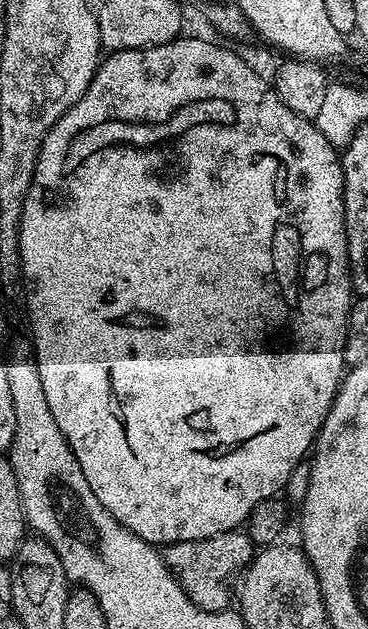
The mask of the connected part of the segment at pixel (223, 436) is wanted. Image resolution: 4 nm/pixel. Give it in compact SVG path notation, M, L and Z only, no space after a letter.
M179 35L179 36L178 36L178 38L176 38L176 40L175 40L175 41L169 41L169 42L168 42L168 43L164 43L164 44L163 44L163 45L153 45L153 46L152 46L152 47L148 47L148 48L147 48L147 49L120 49L120 50L117 50L117 51L114 51L114 52L111 52L111 53L110 53L110 54L109 54L109 56L107 56L107 57L106 57L106 58L105 58L105 60L103 60L103 61L102 61L102 62L101 62L101 64L99 64L99 66L98 66L98 70L97 70L97 71L95 71L95 72L94 72L94 78L93 78L93 79L92 79L92 83L91 83L91 84L90 84L90 86L89 86L89 87L88 87L88 91L84 91L84 95L83 95L83 96L82 96L82 98L81 98L81 99L80 99L80 100L78 100L78 101L77 101L77 103L75 103L75 105L73 105L73 106L72 106L72 108L71 108L71 109L70 109L70 110L69 110L69 111L67 111L67 112L66 112L66 113L65 113L65 115L63 115L63 116L62 116L62 118L60 118L60 119L59 119L59 121L58 121L58 122L57 122L57 123L55 123L55 125L53 125L53 127L51 127L51 129L50 129L50 133L49 133L49 134L48 134L48 136L47 136L47 137L46 137L46 138L45 138L45 139L44 139L44 143L43 143L43 144L42 144L42 146L41 146L41 147L40 147L40 155L39 155L39 156L38 156L38 162L37 162L37 163L36 163L36 171L35 171L35 172L34 172L34 178L33 178L33 179L32 179L32 183L31 183L31 184L30 184L30 186L29 186L29 187L28 187L28 191L27 191L27 192L26 192L26 203L25 203L25 205L23 205L23 207L22 207L22 218L21 218L21 219L20 219L20 223L19 223L19 224L18 224L18 256L19 256L19 258L20 258L20 273L21 273L21 276L22 276L22 277L23 277L23 278L24 278L24 289L25 289L25 292L26 292L26 294L25 294L25 297L24 297L24 305L25 305L25 308L26 308L26 309L27 309L27 310L28 310L28 329L29 329L29 332L30 332L30 333L31 333L31 334L32 334L32 340L33 340L33 342L34 342L34 364L35 364L35 365L37 365L37 366L38 366L38 369L39 369L39 370L40 370L40 372L42 372L42 382L43 382L43 383L44 383L44 399L48 399L48 411L52 411L52 419L56 419L56 427L60 427L60 431L61 431L61 432L62 432L62 434L63 434L63 435L64 435L64 439L65 439L65 440L66 440L66 441L67 441L67 443L69 443L69 445L70 445L70 446L71 446L71 447L72 447L72 451L73 451L73 452L74 452L74 454L75 454L75 455L76 455L76 463L80 463L80 467L81 467L81 468L82 468L82 474L83 474L83 475L84 475L84 479L88 479L88 487L89 487L89 488L90 488L90 490L91 490L91 491L92 491L92 495L96 495L96 499L100 499L100 503L101 503L101 504L102 504L102 505L103 505L103 506L104 506L104 507L105 507L105 509L106 509L106 510L108 510L108 511L109 511L109 513L111 513L111 515L113 515L113 517L114 517L114 518L115 518L115 519L116 519L116 520L117 520L117 521L118 521L118 522L120 522L120 524L122 524L122 526L124 526L124 528L125 528L125 529L127 529L127 530L128 530L128 531L132 531L132 532L133 532L133 533L135 533L135 534L136 534L136 535L137 535L137 536L138 536L138 537L139 537L139 538L140 538L140 539L144 539L144 540L145 540L145 541L146 541L146 543L147 543L147 545L152 545L152 546L155 546L155 547L165 547L165 546L167 546L167 545L171 545L171 544L172 544L172 543L184 543L184 542L185 542L185 541L193 541L193 542L196 542L196 541L199 541L199 540L200 540L200 539L208 539L208 538L209 538L209 537L211 537L211 536L212 536L212 535L220 535L220 534L221 534L221 533L232 533L232 532L235 532L235 530L237 530L237 529L238 529L238 528L239 528L239 527L242 527L242 526L245 526L245 525L246 525L246 524L247 524L247 522L249 522L249 520L250 520L250 513L251 513L251 512L252 512L252 510L254 510L254 508L255 508L255 507L256 507L256 506L257 506L257 505L259 505L259 504L260 504L260 503L261 503L261 501L268 501L268 500L271 500L271 499L274 499L274 498L277 498L277 497L278 497L278 496L279 496L279 494L278 494L278 492L280 492L280 491L281 491L281 489L282 489L282 488L284 488L284 487L285 487L285 485L286 485L286 484L288 484L288 483L289 483L289 481L290 481L290 476L292 476L292 475L293 475L293 473L294 473L294 472L296 472L296 471L297 471L297 469L298 469L298 464L300 464L300 463L301 463L301 461L302 461L302 460L304 460L304 461L303 461L303 462L305 462L305 461L306 461L306 460L307 460L307 457L308 457L308 454L309 454L309 453L310 453L310 452L311 452L311 450L313 450L313 447L314 447L314 442L315 442L315 441L317 441L317 439L318 439L318 433L319 433L319 432L320 432L320 431L321 431L321 430L322 430L322 424L323 424L323 423L324 423L324 419L325 419L325 418L326 418L326 416L327 416L327 415L328 415L328 411L329 411L329 410L330 410L330 408L331 408L331 407L332 407L332 403L333 403L333 402L334 402L334 397L335 397L335 395L336 395L336 394L337 394L337 393L338 393L338 387L339 387L339 385L341 385L341 384L342 384L342 378L343 378L343 376L344 376L344 370L345 370L345 369L346 369L346 368L347 368L347 364L346 364L346 360L345 360L345 359L344 359L344 355L343 355L343 354L342 354L342 352L343 352L343 351L344 351L344 347L345 347L345 346L346 346L346 324L347 324L347 323L348 323L348 315L349 315L349 314L350 314L350 306L351 306L351 304L352 304L352 282L351 282L351 279L350 279L350 260L349 260L349 259L348 259L348 251L347 251L347 250L346 250L346 220L345 220L345 219L344 219L344 175L343 175L343 174L342 174L342 159L341 159L341 156L340 156L340 153L339 153L339 150L337 150L337 149L335 149L335 147L334 147L334 145L333 145L333 144L332 144L332 143L328 143L328 139L324 139L324 135L320 135L320 131L319 131L319 130L318 130L318 126L317 126L317 124L315 124L315 122L314 122L314 121L313 121L313 120L311 120L311 118L309 118L309 117L301 117L301 116L300 116L300 115L296 115L296 111L292 111L292 110L291 110L291 109L289 109L289 108L288 108L288 107L284 107L284 103L283 103L283 102L282 102L282 101L281 101L281 99L280 99L280 98L278 98L278 96L277 96L277 95L275 95L275 93L273 93L273 92L272 92L272 91L271 91L271 89L272 89L272 85L271 85L271 82L270 82L270 81L269 81L269 80L267 80L267 78L266 78L266 81L265 81L265 79L264 79L264 78L262 78L262 77L261 77L261 75L260 75L260 74L258 74L258 73L257 73L257 71L256 71L256 70L254 70L254 69L253 69L253 67L252 67L252 66L250 66L250 65L249 65L249 63L248 63L248 62L246 62L246 61L245 61L245 59L244 59L244 58L242 58L242 57L241 57L241 55L240 55L240 54L238 54L238 53L233 53L233 51L232 51L232 50L230 50L230 49L225 49L225 47L224 47L224 46L222 46L222 45L217 45L217 43L216 43L216 42L214 42L214 41L205 41L205 39L204 39L204 38L202 38L202 37L186 37L186 36L187 36L187 35Z

